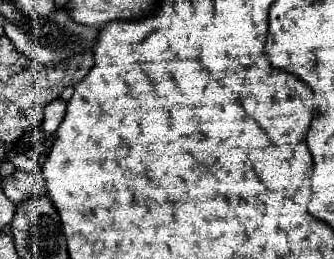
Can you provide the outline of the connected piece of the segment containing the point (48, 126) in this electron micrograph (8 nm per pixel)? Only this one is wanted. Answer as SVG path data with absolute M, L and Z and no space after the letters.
M55 99L45 107L45 119L43 119L43 131L47 135L53 135L55 127L59 127L59 123L63 121L63 113L65 113L65 101L63 99Z

